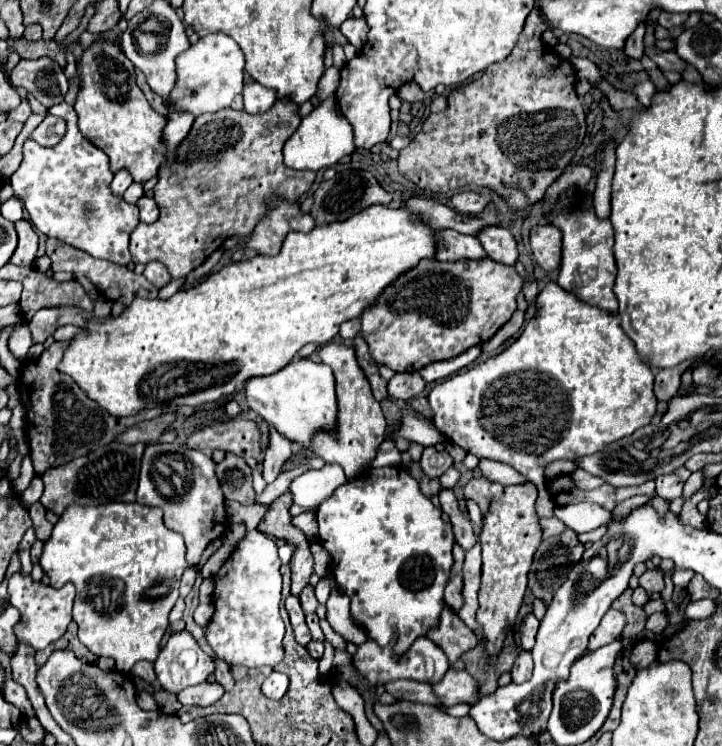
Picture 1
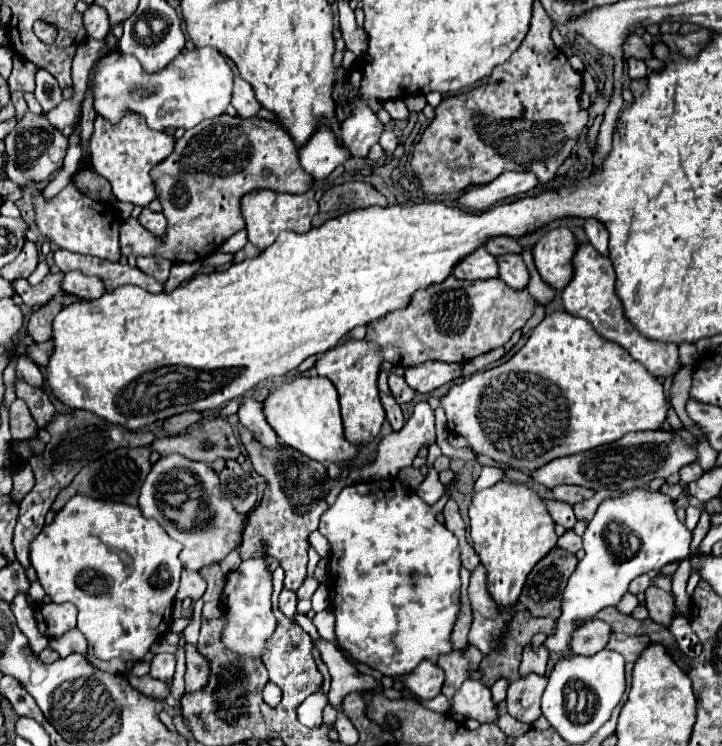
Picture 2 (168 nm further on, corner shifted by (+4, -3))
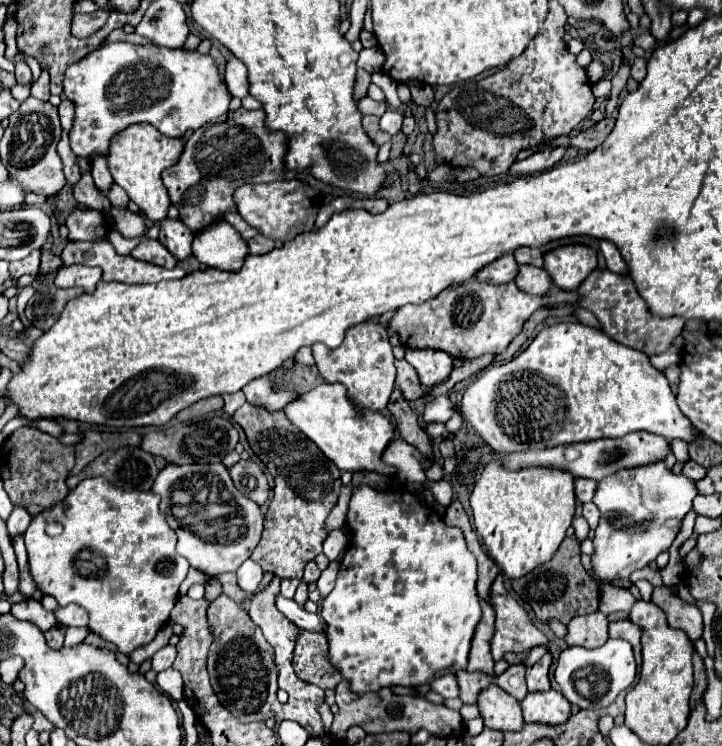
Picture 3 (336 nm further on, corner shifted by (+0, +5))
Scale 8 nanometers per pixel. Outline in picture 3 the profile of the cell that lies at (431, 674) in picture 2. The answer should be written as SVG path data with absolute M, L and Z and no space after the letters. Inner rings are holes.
M446 675L446 677L440 677L432 683L432 689L436 693L440 693L444 699L454 699L458 697L458 685L456 685L456 677L454 675Z

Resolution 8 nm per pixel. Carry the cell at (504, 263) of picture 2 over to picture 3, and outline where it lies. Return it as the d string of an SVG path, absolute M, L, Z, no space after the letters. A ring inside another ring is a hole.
M520 265L520 273L516 277L516 285L530 295L548 295L552 289L552 279L544 269L534 265Z

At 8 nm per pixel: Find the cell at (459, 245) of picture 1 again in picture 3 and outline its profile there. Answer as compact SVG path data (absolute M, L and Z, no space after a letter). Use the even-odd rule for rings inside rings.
M502 255L494 263L486 265L484 269L480 269L476 279L484 281L484 283L492 283L492 285L504 285L504 283L514 281L516 273L518 273L516 259L512 255Z

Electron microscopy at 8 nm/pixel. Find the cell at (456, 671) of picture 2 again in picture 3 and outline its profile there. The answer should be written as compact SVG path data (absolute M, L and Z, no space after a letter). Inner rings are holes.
M458 671L456 673L458 685L460 685L460 699L462 703L476 703L476 697L480 695L480 689L486 689L492 685L492 677L486 673L468 673L468 671Z

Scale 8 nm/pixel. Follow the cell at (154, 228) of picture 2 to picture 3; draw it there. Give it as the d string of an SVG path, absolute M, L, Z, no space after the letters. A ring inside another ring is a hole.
M164 219L158 223L160 225L160 243L178 259L184 261L186 257L192 255L190 243L194 239L194 233L182 223L174 219Z

